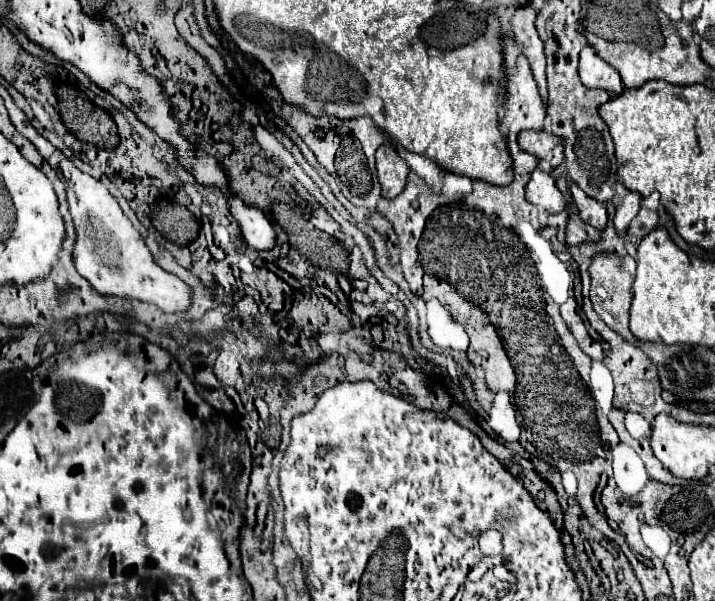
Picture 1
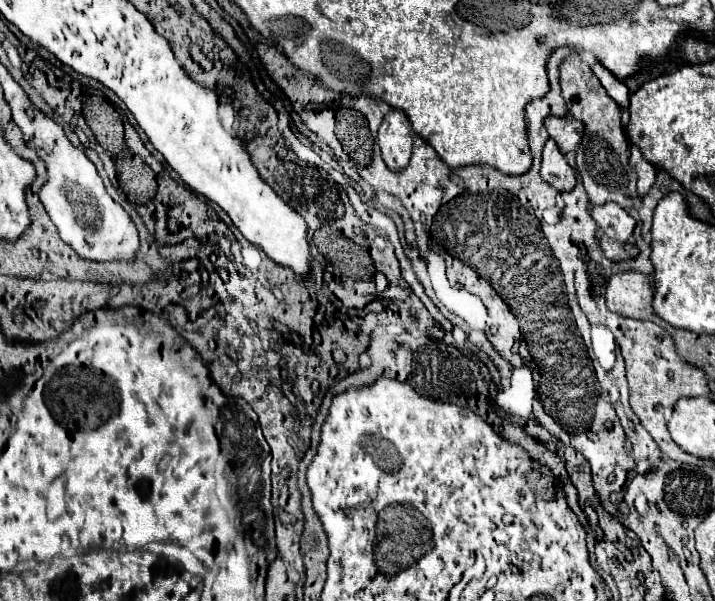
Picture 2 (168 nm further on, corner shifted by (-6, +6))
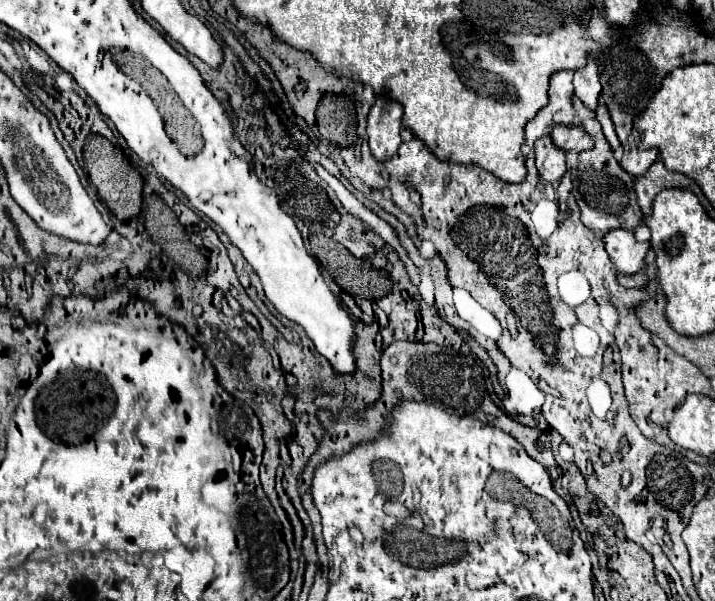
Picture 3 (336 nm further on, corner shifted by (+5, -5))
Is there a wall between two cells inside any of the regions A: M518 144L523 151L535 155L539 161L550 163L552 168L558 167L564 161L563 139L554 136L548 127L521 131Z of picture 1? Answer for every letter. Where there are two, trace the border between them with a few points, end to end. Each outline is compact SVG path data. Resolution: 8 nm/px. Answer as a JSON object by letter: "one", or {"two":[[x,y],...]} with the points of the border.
{"A":"one"}

